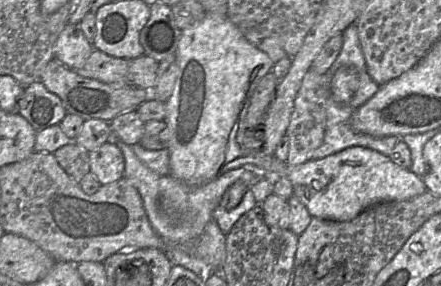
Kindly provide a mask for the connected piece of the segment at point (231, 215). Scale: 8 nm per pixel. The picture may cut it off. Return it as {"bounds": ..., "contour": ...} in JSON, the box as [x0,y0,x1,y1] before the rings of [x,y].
{"bounds":[109,135,260,243],"contour":[[[114,135],[109,141],[114,141],[121,149],[125,160],[123,178],[138,190],[153,229],[167,243],[193,242],[201,235],[204,227],[212,218],[217,222],[222,233],[227,236],[236,221],[257,205],[250,188],[247,188],[241,202],[235,208],[226,210],[219,205],[224,192],[235,182],[243,182],[247,187],[258,182],[260,178],[252,170],[239,167],[229,170],[203,185],[187,185],[170,175],[170,155],[167,148],[148,150],[140,143],[130,146],[117,140]]]}

